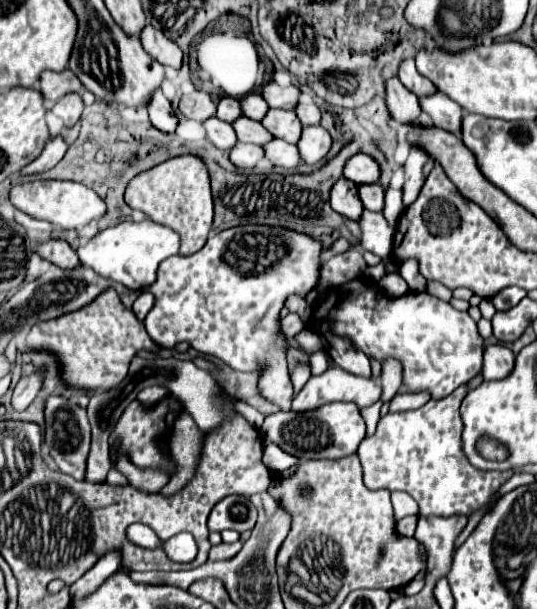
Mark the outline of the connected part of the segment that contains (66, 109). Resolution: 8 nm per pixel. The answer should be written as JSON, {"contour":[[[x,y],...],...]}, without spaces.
{"contour":[[[68,94],[68,96],[60,98],[60,100],[54,104],[54,108],[52,108],[52,112],[54,112],[58,118],[64,120],[64,126],[66,126],[66,128],[74,126],[74,124],[80,120],[82,110],[84,110],[84,104],[82,104],[82,98],[80,98],[78,94]]]}

